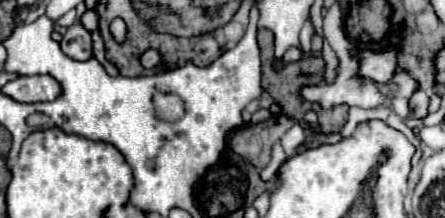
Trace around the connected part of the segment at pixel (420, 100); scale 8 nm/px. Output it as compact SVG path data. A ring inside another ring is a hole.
M416 91L414 97L410 99L410 105L412 105L412 111L418 119L428 115L428 95L424 91Z

